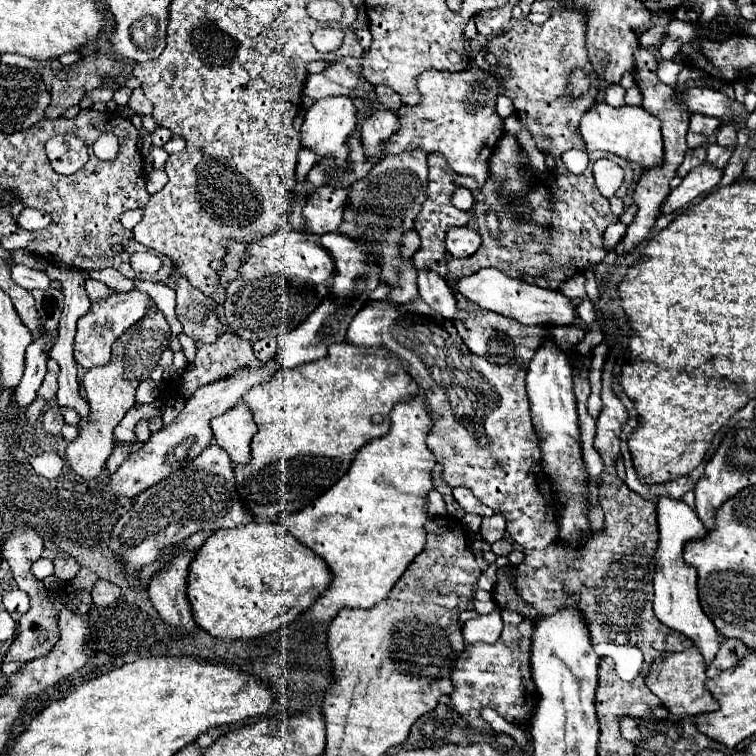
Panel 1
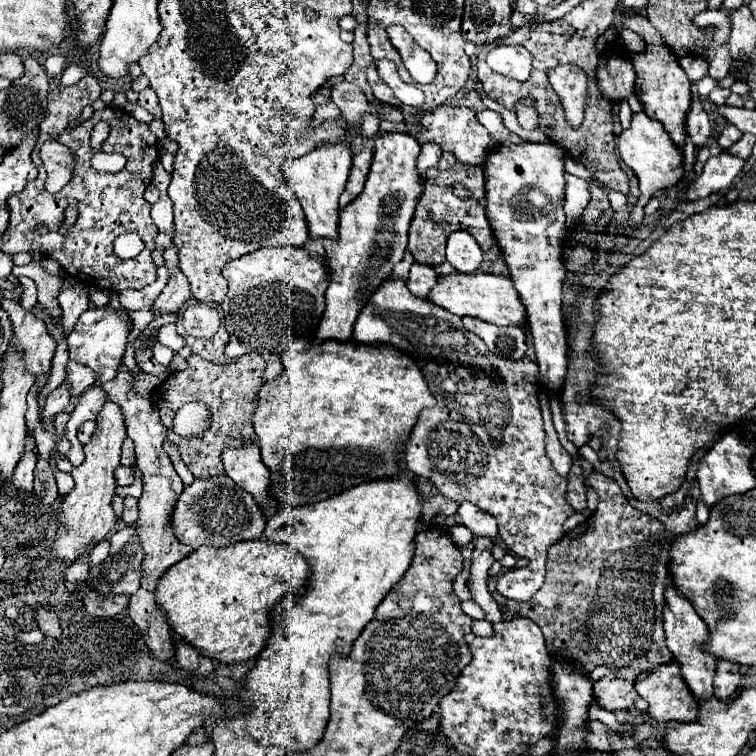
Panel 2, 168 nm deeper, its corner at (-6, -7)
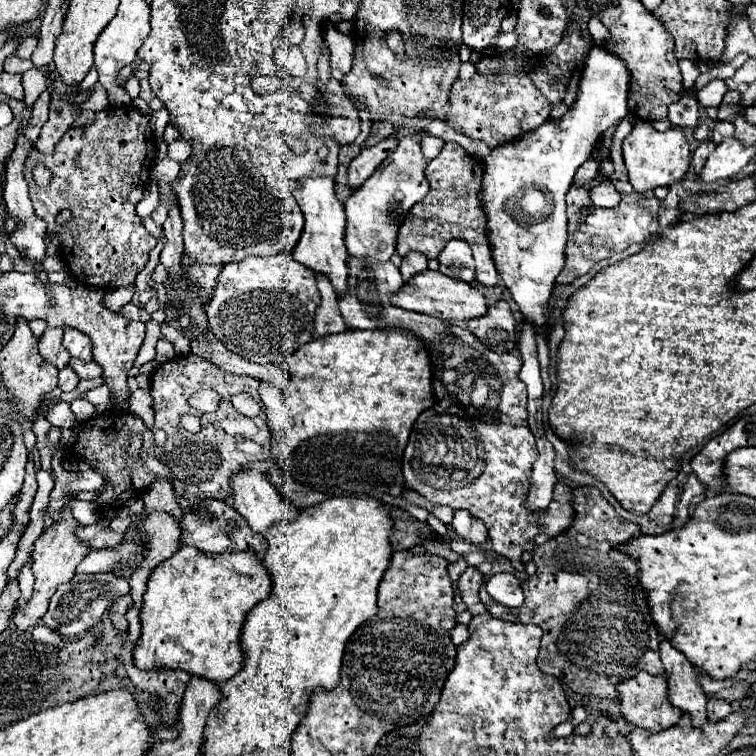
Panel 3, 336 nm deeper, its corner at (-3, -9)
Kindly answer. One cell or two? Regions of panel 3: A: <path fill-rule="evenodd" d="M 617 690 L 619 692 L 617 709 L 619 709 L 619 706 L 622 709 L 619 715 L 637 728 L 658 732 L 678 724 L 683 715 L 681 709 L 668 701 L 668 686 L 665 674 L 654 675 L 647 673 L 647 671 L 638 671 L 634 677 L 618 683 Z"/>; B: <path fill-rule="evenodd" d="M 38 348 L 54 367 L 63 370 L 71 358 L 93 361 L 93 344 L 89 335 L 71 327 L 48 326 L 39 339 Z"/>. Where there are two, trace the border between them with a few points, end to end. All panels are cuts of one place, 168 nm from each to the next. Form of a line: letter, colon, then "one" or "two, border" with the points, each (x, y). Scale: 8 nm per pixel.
A: one
B: two, border (65, 328), (62, 334), (62, 343), (71, 357)

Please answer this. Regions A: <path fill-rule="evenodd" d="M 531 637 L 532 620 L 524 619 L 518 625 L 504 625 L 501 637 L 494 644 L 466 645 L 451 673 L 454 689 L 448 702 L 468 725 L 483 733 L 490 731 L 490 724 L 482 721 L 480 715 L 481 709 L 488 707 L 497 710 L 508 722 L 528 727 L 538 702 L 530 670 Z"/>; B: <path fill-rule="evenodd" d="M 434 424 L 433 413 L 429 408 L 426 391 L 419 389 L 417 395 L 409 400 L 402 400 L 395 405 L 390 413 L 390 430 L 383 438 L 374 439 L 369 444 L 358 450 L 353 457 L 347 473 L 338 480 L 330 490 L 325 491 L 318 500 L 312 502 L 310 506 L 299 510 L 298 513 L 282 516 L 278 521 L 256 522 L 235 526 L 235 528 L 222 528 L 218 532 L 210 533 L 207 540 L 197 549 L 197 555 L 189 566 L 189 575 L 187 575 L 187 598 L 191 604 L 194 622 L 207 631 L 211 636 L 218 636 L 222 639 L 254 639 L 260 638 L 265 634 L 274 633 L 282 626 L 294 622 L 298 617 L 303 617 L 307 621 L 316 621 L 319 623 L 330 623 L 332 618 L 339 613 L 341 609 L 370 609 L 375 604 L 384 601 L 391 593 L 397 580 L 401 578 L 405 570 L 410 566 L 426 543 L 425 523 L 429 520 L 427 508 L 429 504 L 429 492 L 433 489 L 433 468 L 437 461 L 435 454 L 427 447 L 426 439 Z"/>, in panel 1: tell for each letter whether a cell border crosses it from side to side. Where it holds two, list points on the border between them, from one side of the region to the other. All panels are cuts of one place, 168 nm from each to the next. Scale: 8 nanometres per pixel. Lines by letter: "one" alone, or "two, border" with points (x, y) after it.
A: one
B: two, border (277, 522), (320, 556), (332, 574), (331, 583), (303, 613), (303, 616)

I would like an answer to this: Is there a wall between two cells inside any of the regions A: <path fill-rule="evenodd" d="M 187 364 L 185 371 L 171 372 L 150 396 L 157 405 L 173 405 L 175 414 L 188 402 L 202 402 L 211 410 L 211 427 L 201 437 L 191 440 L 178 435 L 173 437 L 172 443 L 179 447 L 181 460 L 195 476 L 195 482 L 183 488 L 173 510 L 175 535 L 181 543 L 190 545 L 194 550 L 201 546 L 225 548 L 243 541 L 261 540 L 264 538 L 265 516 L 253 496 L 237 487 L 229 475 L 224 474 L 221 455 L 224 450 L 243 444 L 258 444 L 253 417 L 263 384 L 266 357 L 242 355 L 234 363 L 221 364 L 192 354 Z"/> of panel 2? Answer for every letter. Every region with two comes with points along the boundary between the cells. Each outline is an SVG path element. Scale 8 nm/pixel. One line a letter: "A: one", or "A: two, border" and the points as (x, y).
A: two, border (223, 474), (209, 477), (195, 479)

